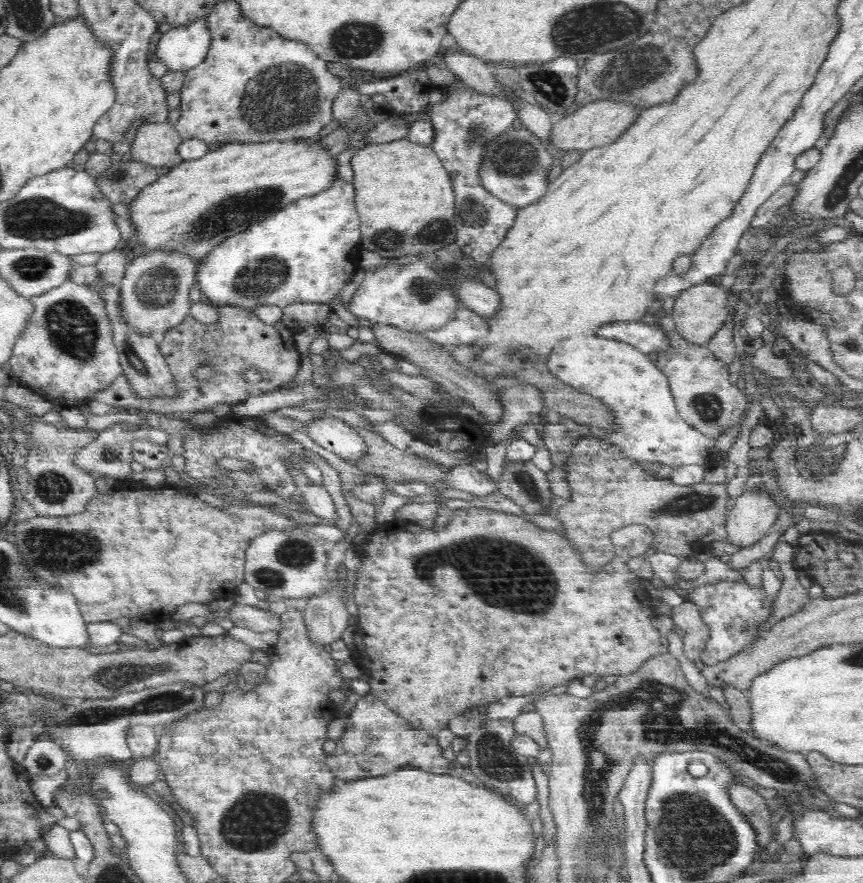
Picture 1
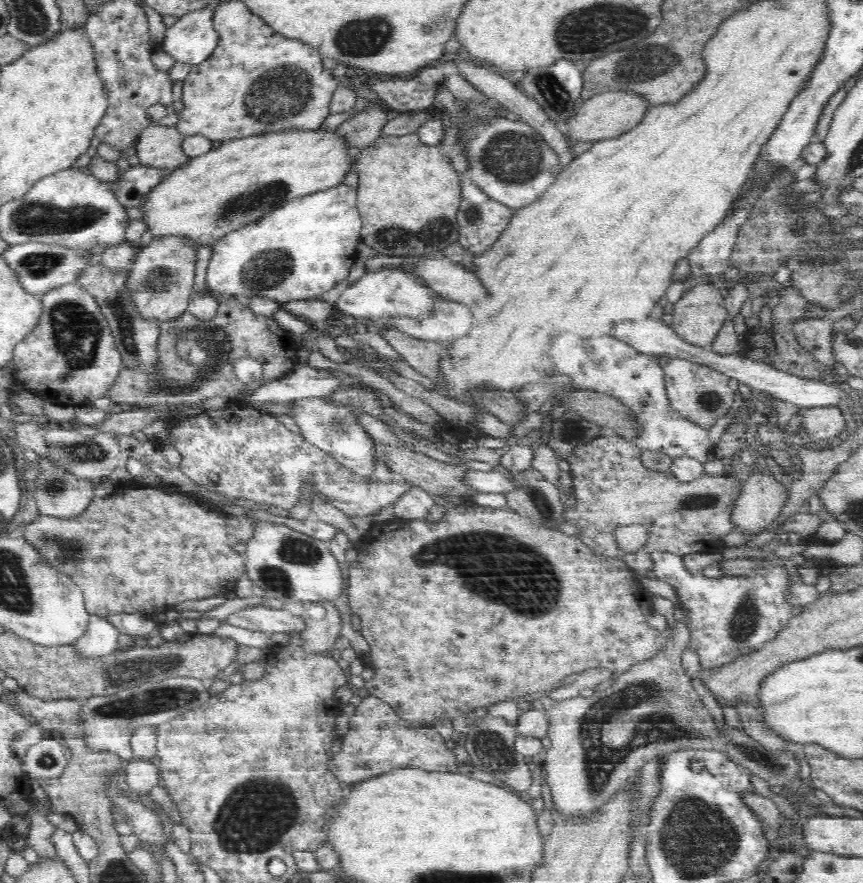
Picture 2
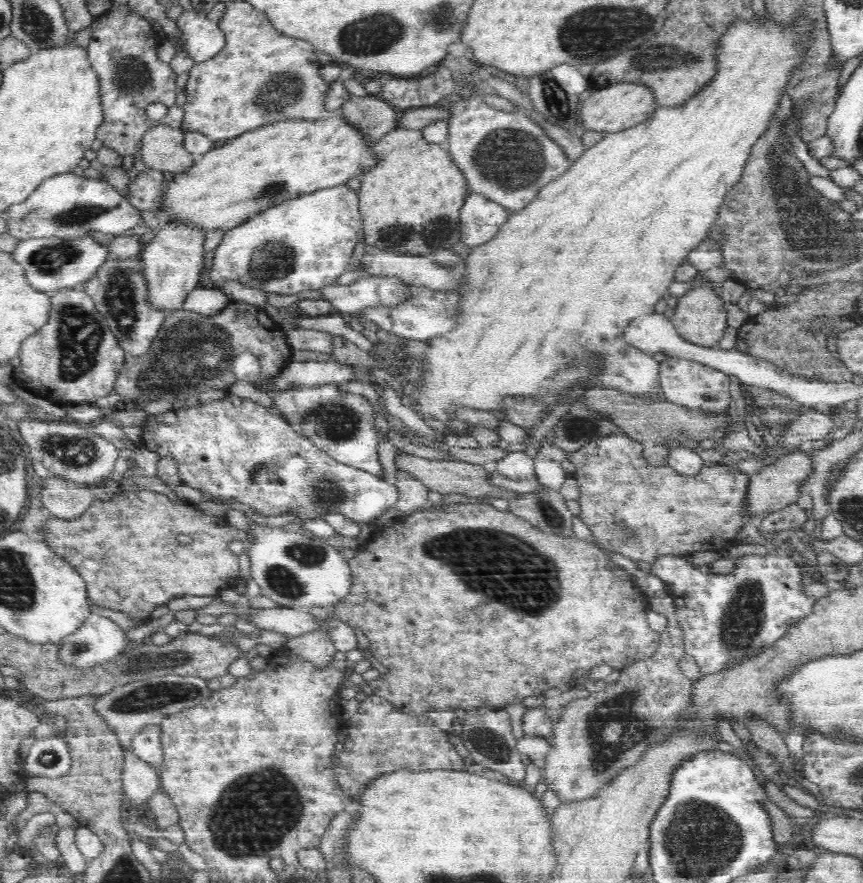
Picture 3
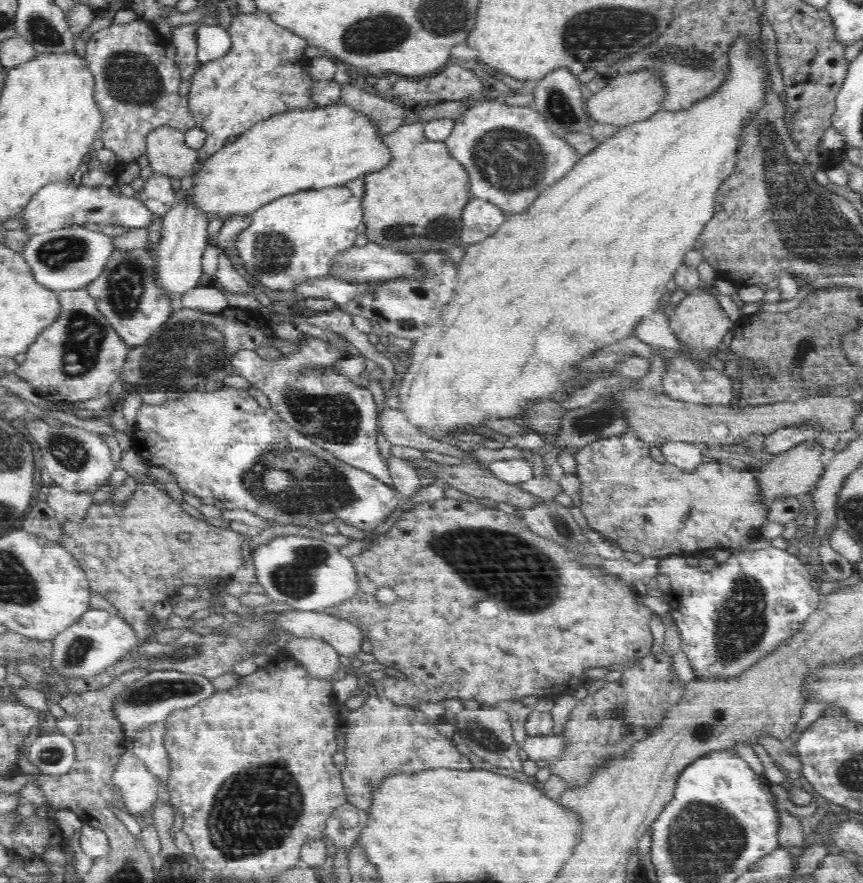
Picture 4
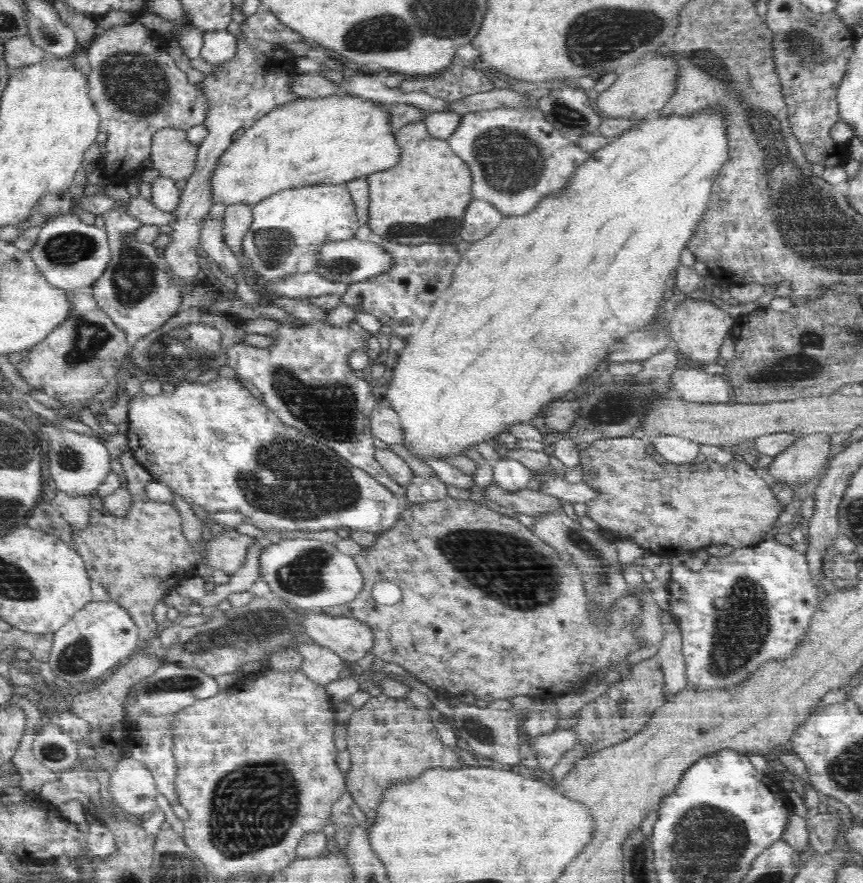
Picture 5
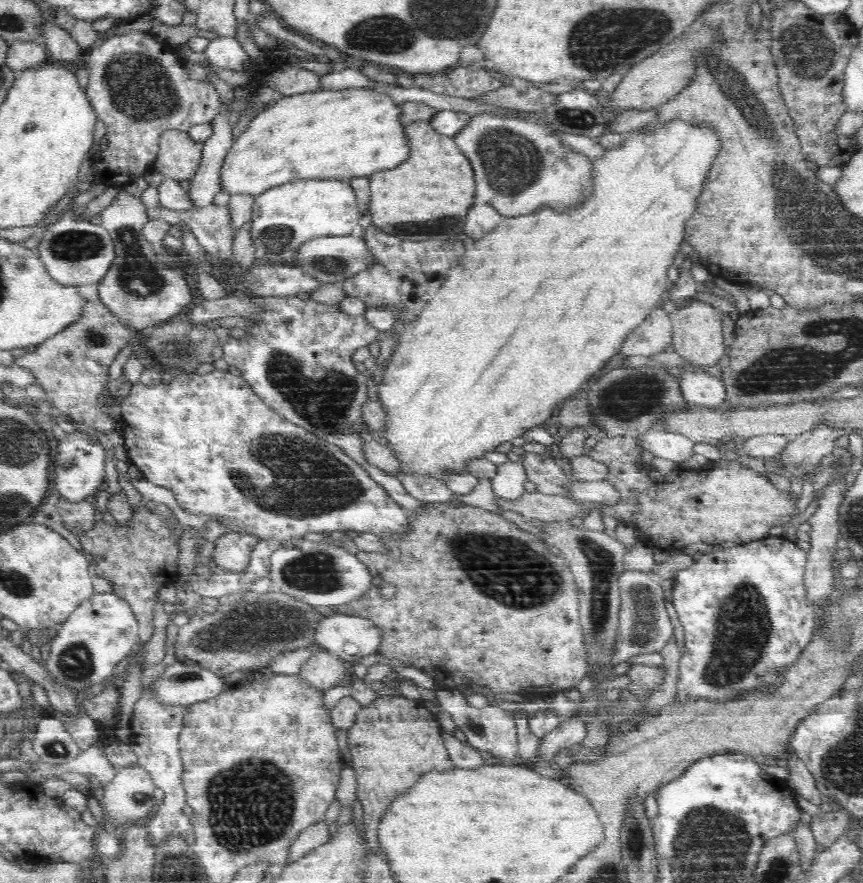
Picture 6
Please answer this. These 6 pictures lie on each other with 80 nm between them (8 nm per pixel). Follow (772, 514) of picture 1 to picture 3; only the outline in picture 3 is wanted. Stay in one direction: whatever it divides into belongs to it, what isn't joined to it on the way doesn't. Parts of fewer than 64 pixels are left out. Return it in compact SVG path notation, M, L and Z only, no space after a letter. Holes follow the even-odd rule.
M809 451L792 452L773 459L748 482L748 514L752 518L764 519L778 510L786 509L800 498L800 484L812 474Z

